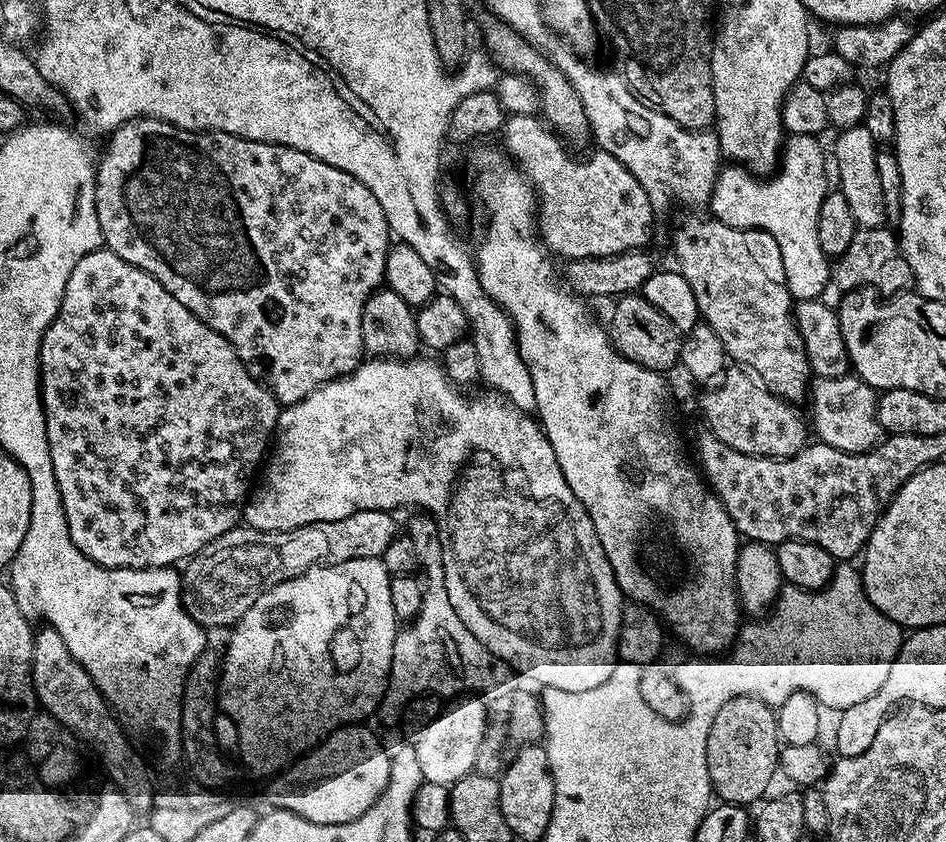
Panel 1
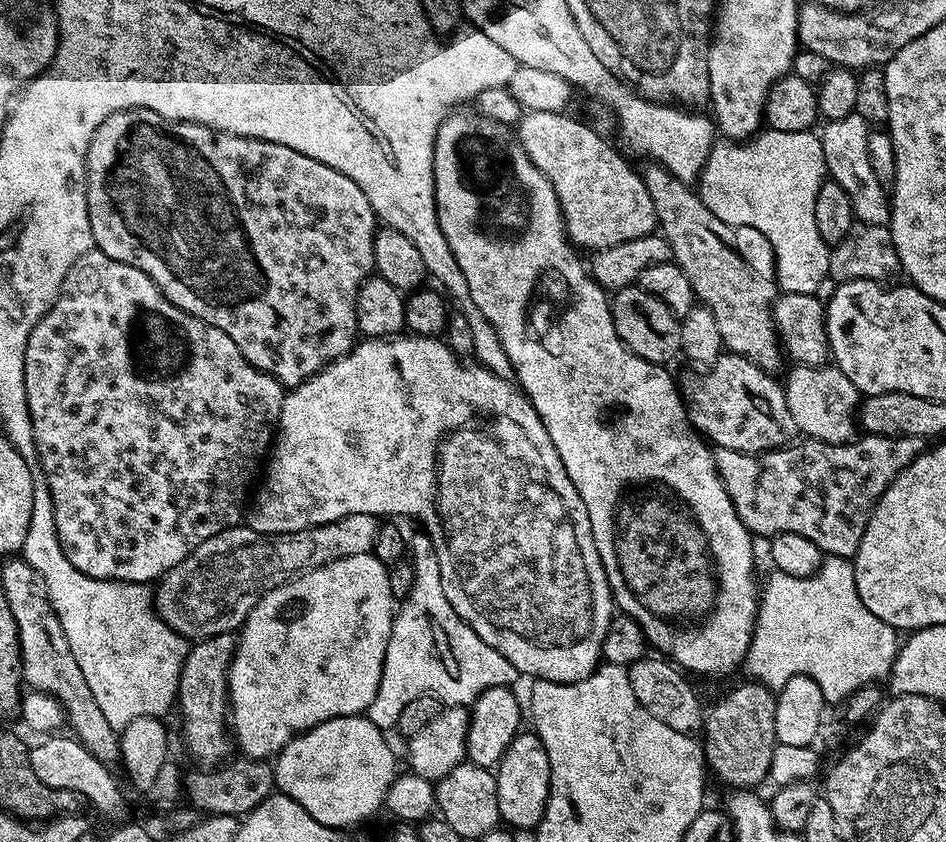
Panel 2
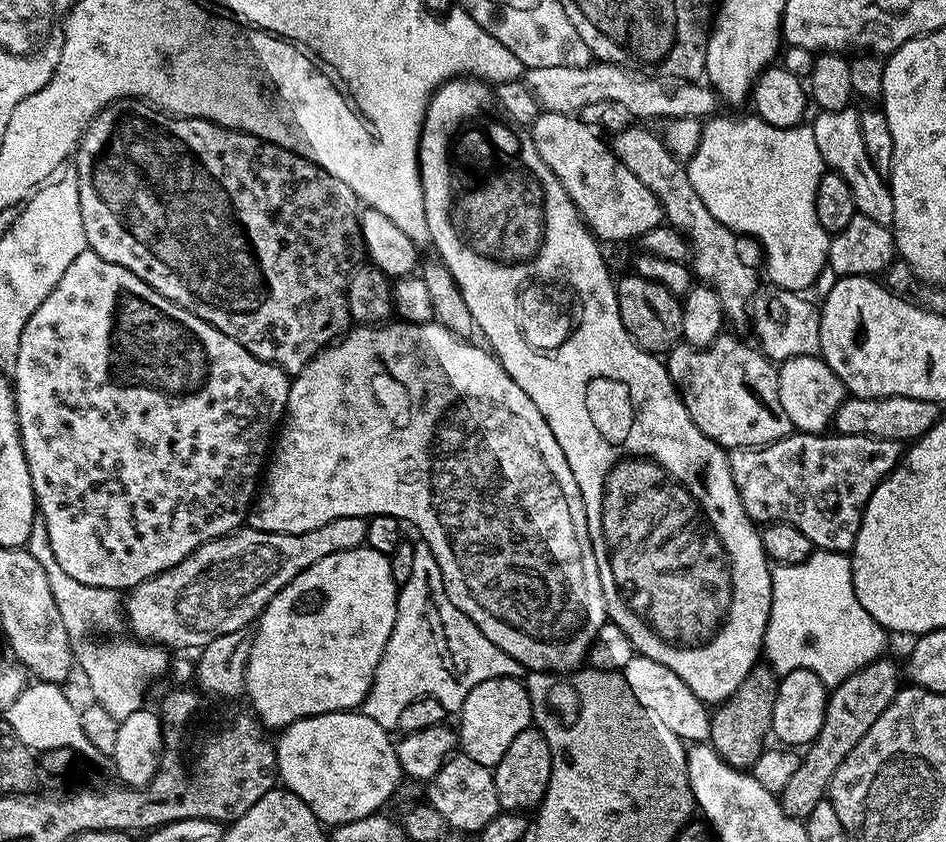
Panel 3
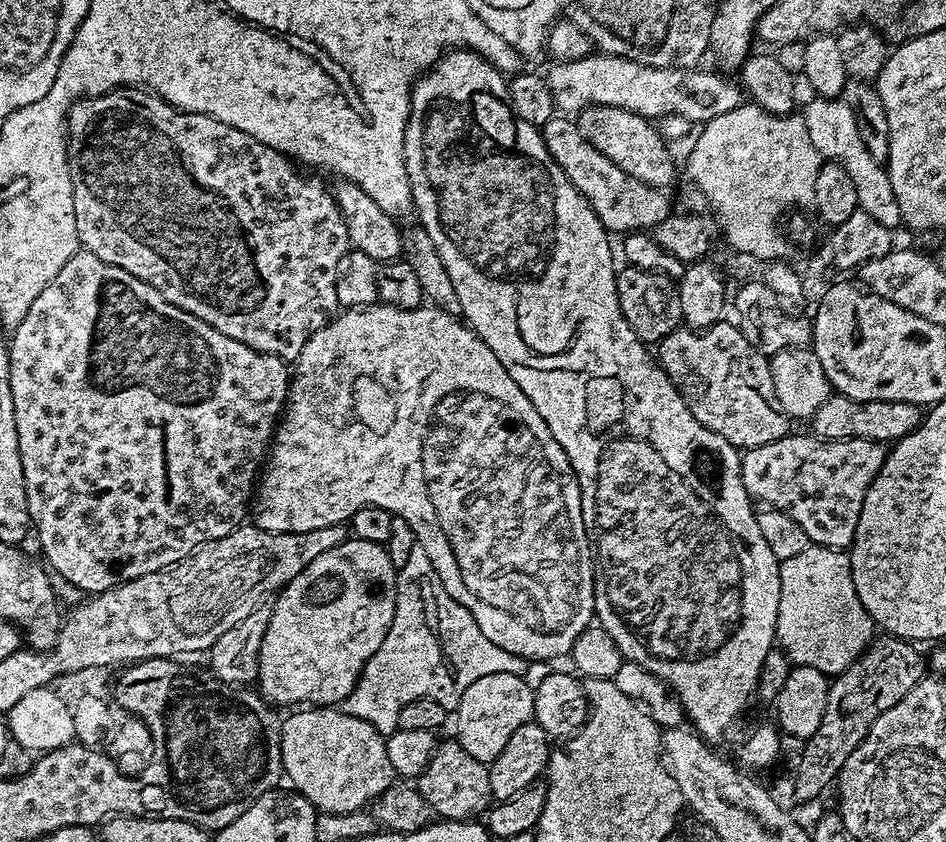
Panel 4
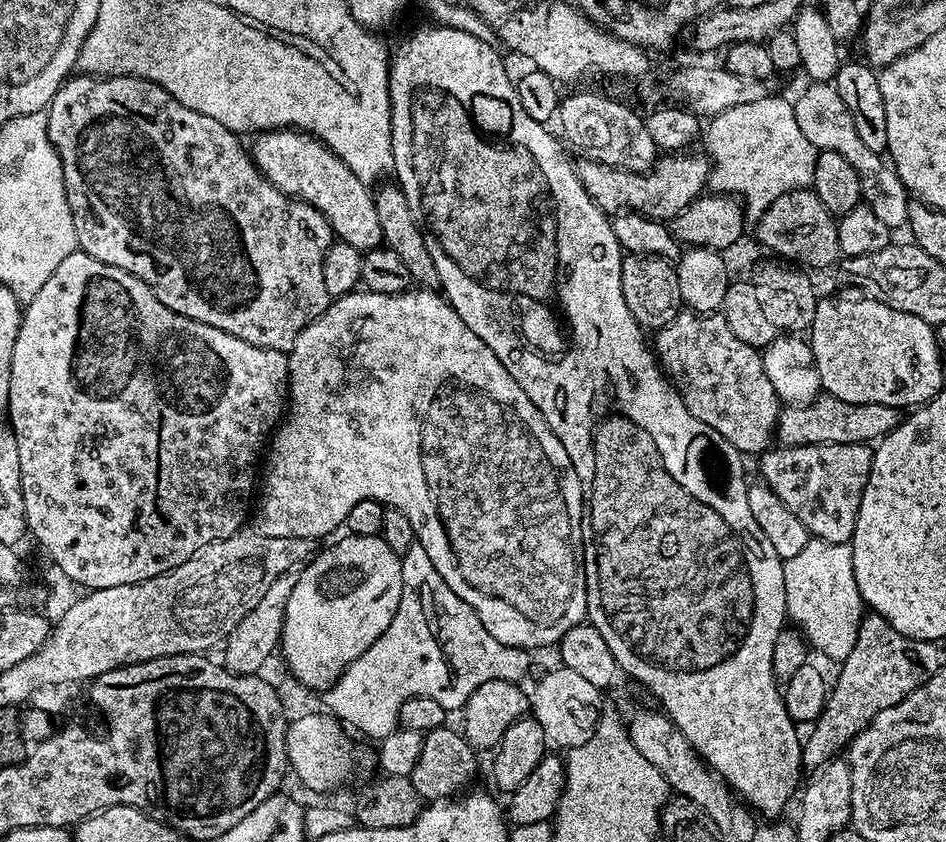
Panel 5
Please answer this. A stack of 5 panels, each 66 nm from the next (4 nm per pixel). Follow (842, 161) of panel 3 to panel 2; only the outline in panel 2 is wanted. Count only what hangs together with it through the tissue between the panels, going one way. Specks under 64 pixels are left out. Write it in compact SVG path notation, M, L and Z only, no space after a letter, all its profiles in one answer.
M856 112L846 118L827 121L823 125L824 132L819 133L824 155L824 167L827 175L850 198L850 206L854 206L854 214L861 224L887 225L892 219L892 206L889 193L882 186L878 186L878 178L874 178L874 170L870 167L870 154L866 154L866 142L870 125Z

